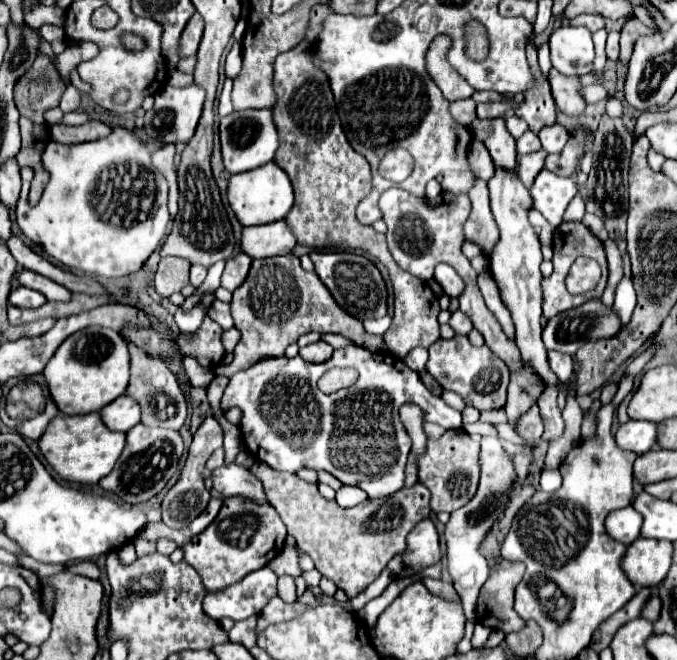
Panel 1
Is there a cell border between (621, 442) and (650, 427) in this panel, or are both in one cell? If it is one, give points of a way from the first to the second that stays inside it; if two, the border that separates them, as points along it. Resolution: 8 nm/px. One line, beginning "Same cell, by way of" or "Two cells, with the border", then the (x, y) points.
Same cell, by way of (635, 431)

